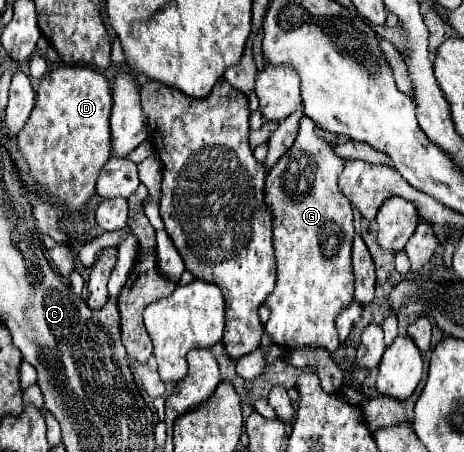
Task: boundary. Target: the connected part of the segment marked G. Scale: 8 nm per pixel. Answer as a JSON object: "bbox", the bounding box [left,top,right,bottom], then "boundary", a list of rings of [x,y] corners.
{"bbox":[265,117,355,353],"boundary":[[[303,117],[293,147],[267,173],[265,203],[273,217],[277,285],[267,299],[271,317],[265,329],[287,351],[323,347],[333,353],[339,347],[335,315],[353,299],[351,243],[355,229],[351,203],[337,185],[343,159],[313,129],[315,123]]]}

